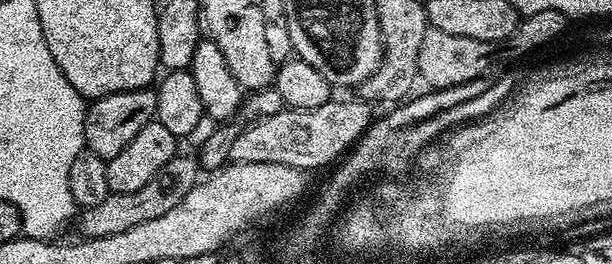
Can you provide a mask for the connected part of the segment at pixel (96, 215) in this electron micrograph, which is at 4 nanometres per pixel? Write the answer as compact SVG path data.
M181 153L179 156L171 158L158 172L150 184L145 184L143 188L138 188L138 192L109 192L106 200L102 204L83 207L78 214L80 222L80 238L97 238L98 236L115 236L118 232L126 232L129 228L134 228L137 224L147 224L149 220L158 220L158 216L163 216L170 212L181 202L186 200L186 192L194 188L201 177L202 169L199 161L188 154Z

